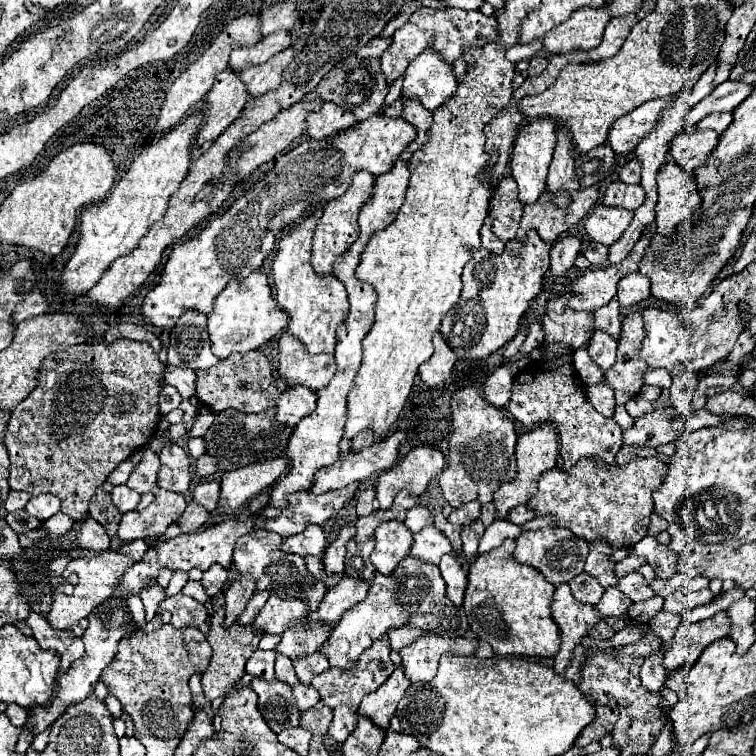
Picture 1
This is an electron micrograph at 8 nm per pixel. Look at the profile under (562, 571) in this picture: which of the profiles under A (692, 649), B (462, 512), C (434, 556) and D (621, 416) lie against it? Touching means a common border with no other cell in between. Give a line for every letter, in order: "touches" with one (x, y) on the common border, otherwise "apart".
A: apart
B: apart
C: apart
D: apart

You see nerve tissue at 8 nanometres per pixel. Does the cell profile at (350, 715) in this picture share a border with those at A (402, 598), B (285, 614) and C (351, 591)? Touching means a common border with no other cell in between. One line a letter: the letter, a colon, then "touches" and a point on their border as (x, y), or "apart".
A: touches (359, 656)
B: apart
C: apart

